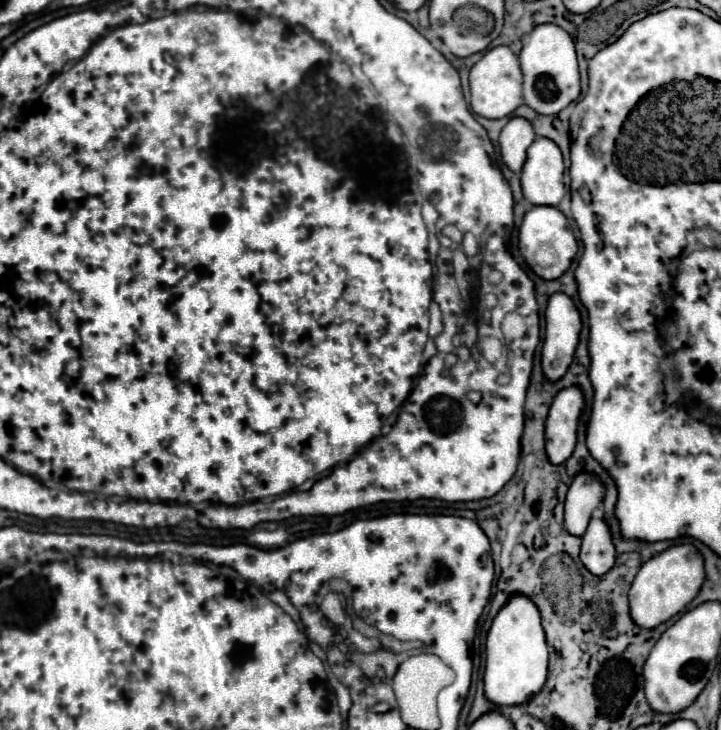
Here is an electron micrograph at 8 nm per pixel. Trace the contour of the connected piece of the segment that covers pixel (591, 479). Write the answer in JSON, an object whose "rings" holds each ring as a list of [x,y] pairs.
{"rings":[[[582,472],[574,478],[564,504],[564,520],[570,534],[582,536],[586,532],[592,512],[602,504],[604,494],[604,484],[596,474]]]}

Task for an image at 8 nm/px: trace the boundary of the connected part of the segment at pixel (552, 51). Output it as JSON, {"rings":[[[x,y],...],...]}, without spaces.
{"rings":[[[556,24],[536,26],[524,42],[520,52],[520,66],[524,74],[524,104],[538,114],[558,114],[580,96],[580,72],[572,36]]]}

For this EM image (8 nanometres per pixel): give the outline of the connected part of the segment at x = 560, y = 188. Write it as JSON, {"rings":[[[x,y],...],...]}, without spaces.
{"rings":[[[536,138],[522,168],[522,192],[532,206],[558,206],[564,198],[564,160],[560,148],[548,138]]]}

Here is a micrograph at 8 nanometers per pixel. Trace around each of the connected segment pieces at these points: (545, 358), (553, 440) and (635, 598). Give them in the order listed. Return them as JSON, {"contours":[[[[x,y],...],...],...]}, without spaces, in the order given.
{"contours":[[[[556,292],[546,308],[546,338],[542,346],[542,370],[548,380],[566,374],[582,330],[582,318],[570,296]]],[[[568,386],[556,394],[546,420],[546,454],[552,464],[562,464],[572,456],[584,404],[580,386]]],[[[674,544],[666,548],[664,552],[644,562],[632,582],[630,590],[632,620],[644,628],[654,628],[670,620],[696,598],[702,584],[704,584],[704,558],[694,548],[694,544],[678,544],[678,546]]]]}

